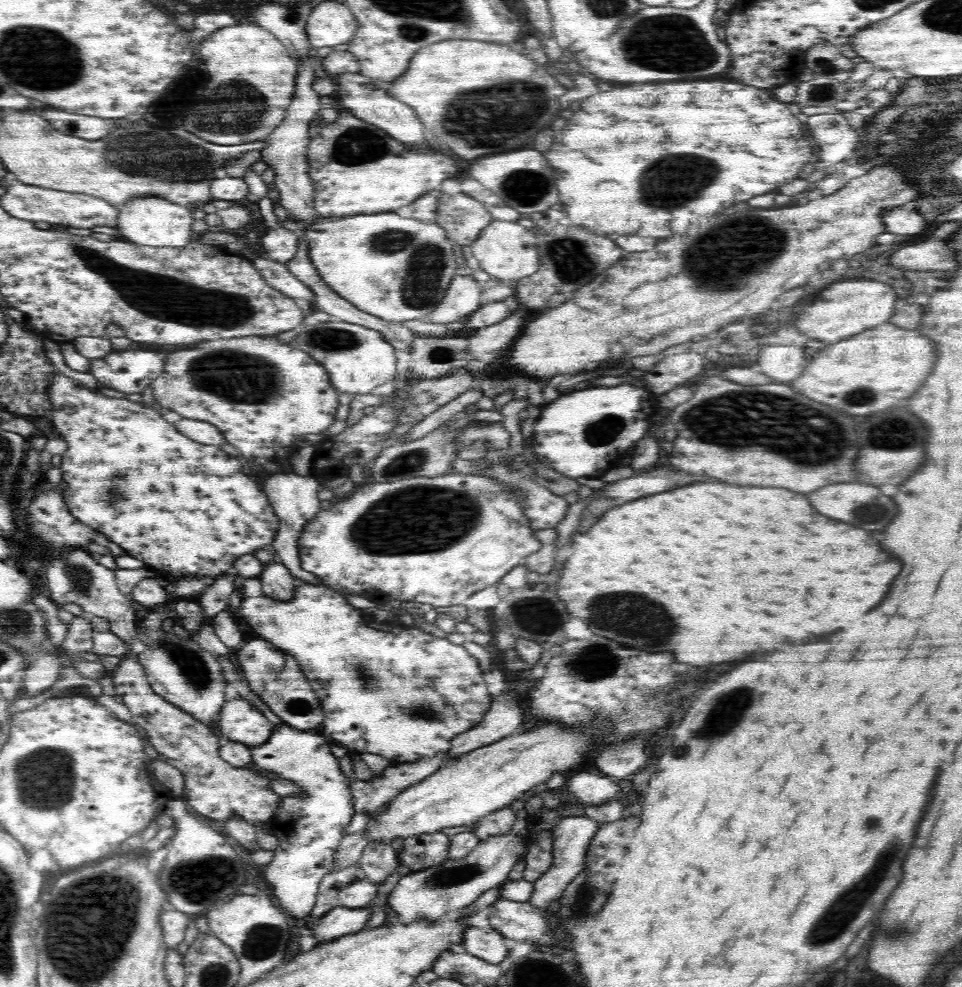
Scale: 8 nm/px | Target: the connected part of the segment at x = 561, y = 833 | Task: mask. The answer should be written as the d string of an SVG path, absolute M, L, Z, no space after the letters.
M586 815L560 817L553 828L553 863L550 870L543 874L536 882L531 896L530 905L545 910L554 900L561 898L564 889L585 868L585 856L587 846L592 840L593 834L599 829L600 822L594 821Z

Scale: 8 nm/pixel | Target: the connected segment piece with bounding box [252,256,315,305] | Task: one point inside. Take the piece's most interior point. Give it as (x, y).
(276, 274)

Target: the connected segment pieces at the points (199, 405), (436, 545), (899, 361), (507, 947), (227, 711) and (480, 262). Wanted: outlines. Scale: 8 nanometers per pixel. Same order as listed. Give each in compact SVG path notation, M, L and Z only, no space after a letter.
M250 336L204 342L200 348L186 348L170 354L163 366L160 378L156 378L152 386L156 402L182 414L184 418L214 424L230 444L240 448L240 454L246 460L264 466L270 475L292 473L292 468L284 466L290 464L290 454L298 448L296 438L304 434L318 434L332 426L339 406L338 390L332 388L324 365L318 364L306 352L282 344L276 338Z
M450 472L442 474L436 478L404 478L404 480L394 480L394 482L375 482L366 486L357 486L352 496L342 500L333 501L328 510L321 510L315 514L304 526L299 536L299 557L301 567L312 574L315 574L327 587L342 594L358 594L370 598L394 598L394 600L421 602L430 604L433 609L437 607L450 607L453 604L465 604L467 599L488 586L499 585L501 578L510 572L514 566L524 564L527 556L536 552L541 547L541 542L532 536L534 530L526 516L523 508L519 505L519 500L515 499L513 488L504 486L501 482L482 476L481 474L466 474L460 472Z
M882 324L860 336L851 336L826 346L807 364L804 374L792 380L792 388L822 404L838 408L850 416L866 416L886 410L920 388L936 362L932 340L914 330Z
M468 927L463 934L462 946L468 954L492 964L500 964L507 959L508 953L518 946L518 942L492 928L485 931L477 927Z
M240 695L227 697L217 722L217 730L227 740L243 742L251 748L264 744L275 727L260 710Z
M493 219L480 236L470 245L477 269L503 282L518 281L530 276L540 267L539 251L532 229L522 227L517 221Z

